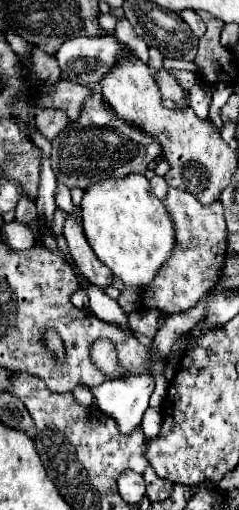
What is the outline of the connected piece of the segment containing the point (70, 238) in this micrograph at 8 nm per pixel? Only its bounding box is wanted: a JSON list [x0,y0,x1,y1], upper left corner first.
[64,217,112,289]

